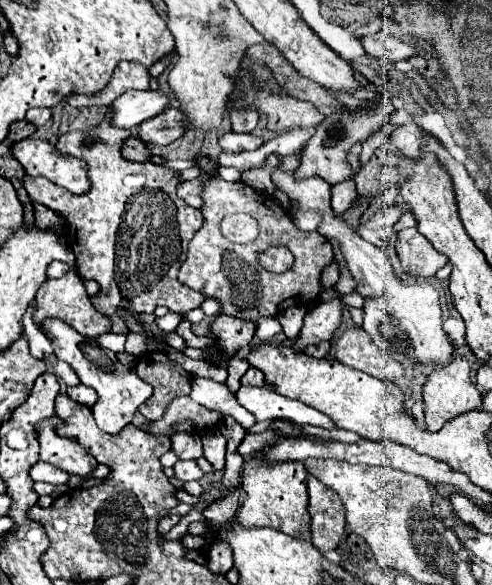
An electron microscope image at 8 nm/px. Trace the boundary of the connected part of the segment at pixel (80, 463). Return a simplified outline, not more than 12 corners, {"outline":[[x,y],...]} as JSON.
{"outline":[[56,415],[40,421],[40,459],[66,473],[96,467],[78,441],[56,433]]}

